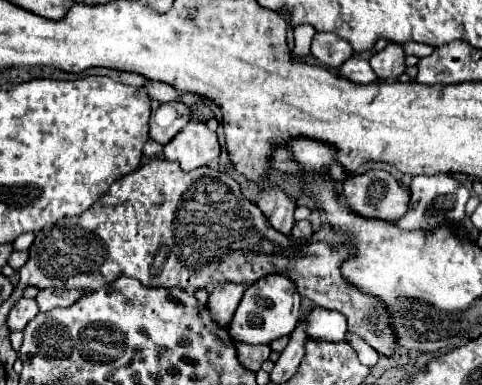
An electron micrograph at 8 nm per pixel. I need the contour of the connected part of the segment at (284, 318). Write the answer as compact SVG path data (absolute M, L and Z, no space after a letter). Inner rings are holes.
M268 275L258 283L246 287L244 297L228 325L228 333L234 341L242 341L248 345L270 345L274 339L288 337L294 331L296 323L300 321L300 305L302 297L288 277Z

